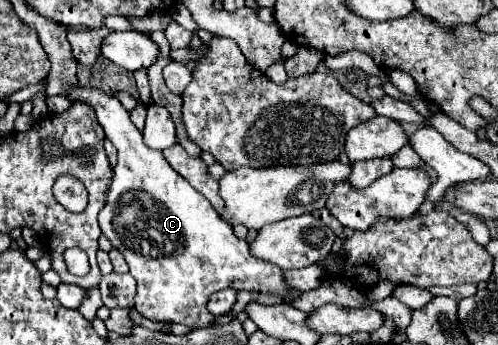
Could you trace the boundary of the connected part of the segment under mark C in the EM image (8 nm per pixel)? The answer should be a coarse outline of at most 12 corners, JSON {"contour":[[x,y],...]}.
{"contour":[[72,85],[118,149],[102,233],[152,321],[214,323],[212,293],[280,295],[114,95]]}

